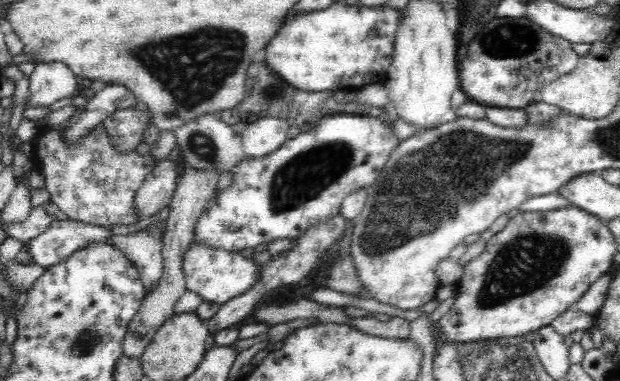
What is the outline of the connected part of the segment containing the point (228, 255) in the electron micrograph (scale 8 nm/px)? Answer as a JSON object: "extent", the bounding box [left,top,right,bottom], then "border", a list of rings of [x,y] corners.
{"extent":[182,239,258,305],"border":[[[192,239],[186,251],[182,253],[182,273],[188,291],[197,293],[203,301],[210,304],[222,305],[233,297],[238,297],[254,285],[258,279],[258,265],[251,259],[239,255],[237,252],[227,252],[225,249],[216,249],[197,239]]]}

